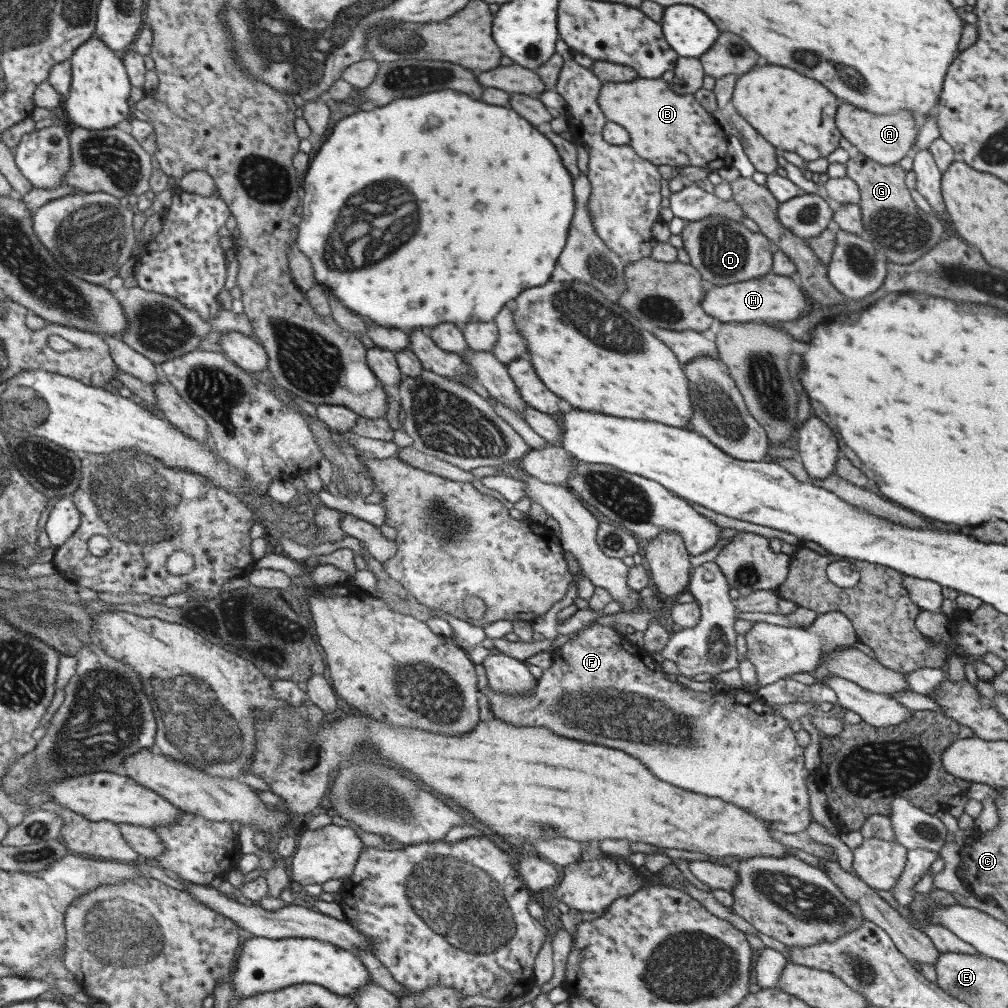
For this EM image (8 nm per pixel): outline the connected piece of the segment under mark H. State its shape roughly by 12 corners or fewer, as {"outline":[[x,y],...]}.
{"outline":[[766,273],[711,287],[700,305],[721,323],[787,322],[810,300]]}

